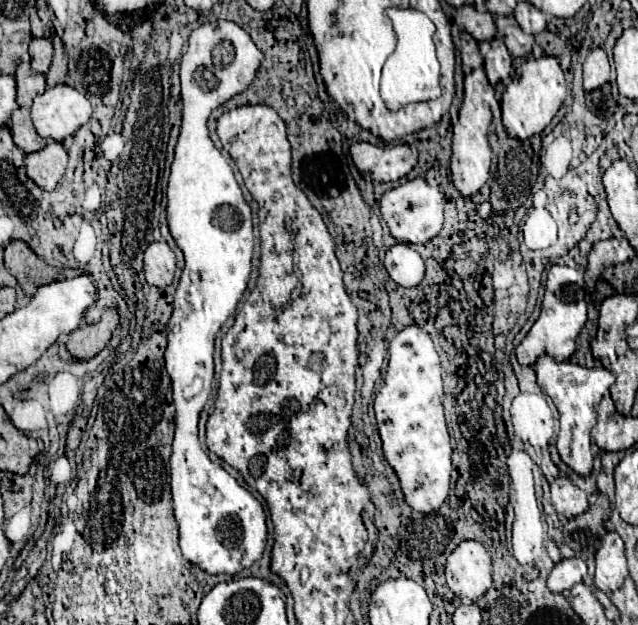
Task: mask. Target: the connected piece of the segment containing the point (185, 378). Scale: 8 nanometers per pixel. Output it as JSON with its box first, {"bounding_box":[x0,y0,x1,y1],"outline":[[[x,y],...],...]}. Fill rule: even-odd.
{"bounding_box":[165,20,267,574],"outline":[[[217,20],[207,22],[195,28],[189,36],[189,48],[181,58],[181,102],[183,102],[183,124],[181,134],[175,146],[175,160],[171,166],[169,186],[167,186],[167,222],[175,244],[185,254],[185,268],[175,292],[173,316],[167,326],[169,344],[165,350],[165,368],[173,382],[173,402],[175,402],[175,440],[173,454],[170,457],[170,487],[173,492],[173,508],[179,524],[179,548],[193,566],[205,570],[207,574],[237,574],[243,568],[249,568],[255,560],[261,558],[267,542],[267,526],[263,506],[243,488],[237,480],[227,474],[221,466],[213,464],[209,456],[201,450],[197,438],[197,422],[203,412],[211,390],[213,390],[213,342],[219,328],[235,312],[251,274],[251,256],[253,256],[254,234],[251,208],[243,198],[243,192],[233,176],[229,162],[221,156],[215,144],[209,138],[207,118],[211,112],[229,102],[233,96],[247,90],[263,54],[255,46],[253,38],[239,28],[235,22]]]}

